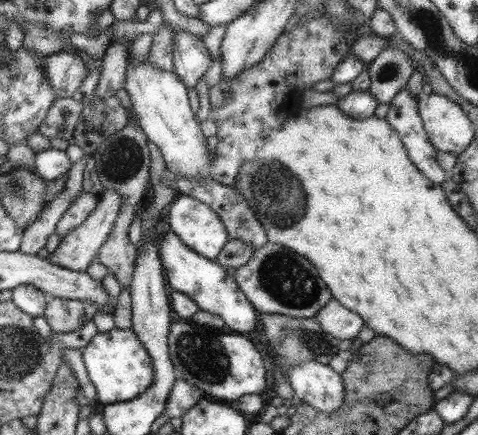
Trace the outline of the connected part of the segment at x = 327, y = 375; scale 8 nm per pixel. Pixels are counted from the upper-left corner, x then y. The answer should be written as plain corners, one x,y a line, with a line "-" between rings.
305,361
285,369
287,383
300,403
311,406
315,412
332,414
342,406
345,387
341,375
318,361

